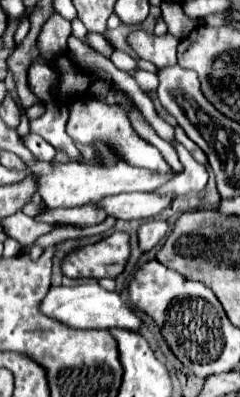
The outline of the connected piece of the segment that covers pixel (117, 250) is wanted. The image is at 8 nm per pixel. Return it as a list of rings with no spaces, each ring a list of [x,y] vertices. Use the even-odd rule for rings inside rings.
[[[112,233],[94,245],[72,249],[62,259],[62,273],[72,279],[114,279],[124,269],[128,255],[128,235]]]

